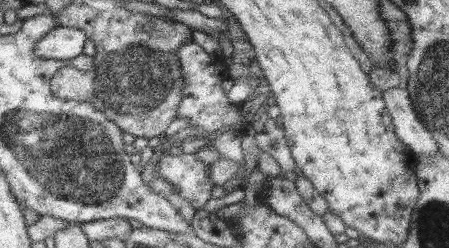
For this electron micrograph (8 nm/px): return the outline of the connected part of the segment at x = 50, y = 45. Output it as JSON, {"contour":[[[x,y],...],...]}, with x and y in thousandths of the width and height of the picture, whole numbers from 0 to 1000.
{"contour":[[[127,101],[76,173],[76,218],[111,242],[163,242],[183,214],[187,161],[187,121]]]}

